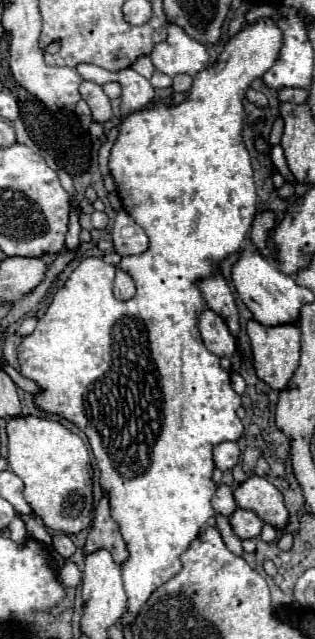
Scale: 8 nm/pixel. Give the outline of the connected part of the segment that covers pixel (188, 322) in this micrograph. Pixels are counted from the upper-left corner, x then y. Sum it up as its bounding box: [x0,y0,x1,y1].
[18,17,284,623]

